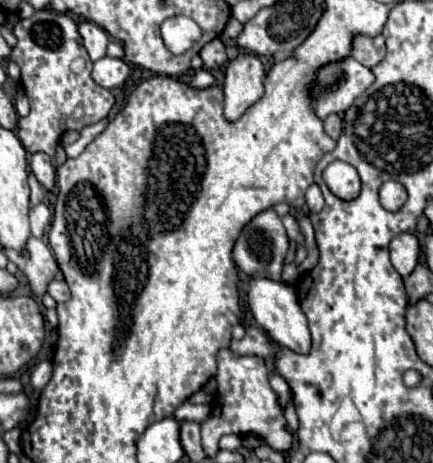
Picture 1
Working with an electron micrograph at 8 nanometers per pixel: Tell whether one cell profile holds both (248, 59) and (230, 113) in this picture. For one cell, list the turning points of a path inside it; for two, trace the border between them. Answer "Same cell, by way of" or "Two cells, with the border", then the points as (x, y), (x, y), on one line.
Same cell, by way of (244, 65)

